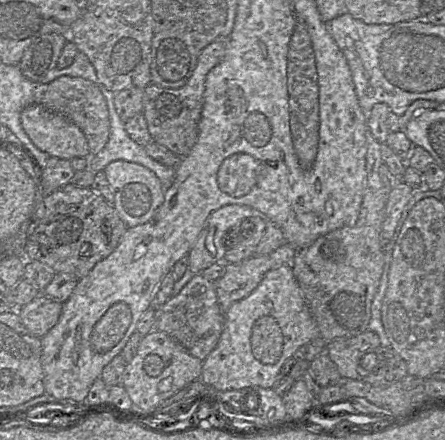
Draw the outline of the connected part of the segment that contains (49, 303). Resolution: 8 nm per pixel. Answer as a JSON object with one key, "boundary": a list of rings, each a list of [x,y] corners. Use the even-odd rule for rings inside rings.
{"boundary":[[[40,293],[30,303],[16,310],[29,333],[41,338],[57,324],[62,308],[63,303]]]}

